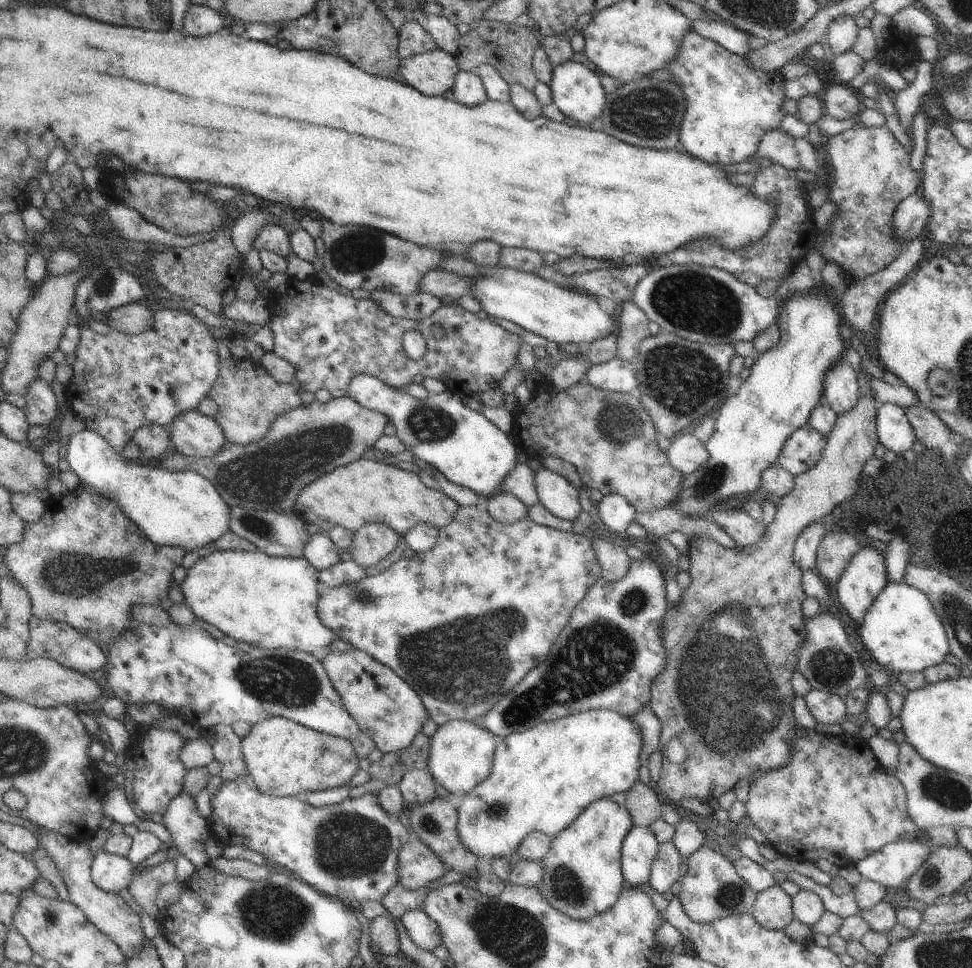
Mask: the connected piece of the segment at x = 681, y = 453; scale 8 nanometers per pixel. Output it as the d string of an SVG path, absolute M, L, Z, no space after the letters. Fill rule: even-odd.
M685 431L672 439L666 454L669 465L684 475L693 474L709 458L705 446L689 431Z

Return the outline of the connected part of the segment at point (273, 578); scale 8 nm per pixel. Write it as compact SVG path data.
M216 550L201 557L187 570L186 579L180 588L197 620L215 626L237 642L246 642L263 649L285 649L314 654L316 650L328 649L336 640L334 630L326 628L318 618L318 600L322 587L318 580L319 572L304 558L280 558L268 556L258 550Z

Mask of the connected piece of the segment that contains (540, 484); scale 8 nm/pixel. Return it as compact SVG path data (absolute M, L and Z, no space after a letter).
M542 467L535 472L535 490L539 502L560 519L574 522L582 510L579 502L580 490L560 474Z

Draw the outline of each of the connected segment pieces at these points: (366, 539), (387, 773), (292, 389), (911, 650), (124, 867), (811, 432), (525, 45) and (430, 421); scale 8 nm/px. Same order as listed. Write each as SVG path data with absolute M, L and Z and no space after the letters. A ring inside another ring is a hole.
M369 523L355 533L353 540L349 549L352 559L367 569L392 554L402 537L387 525Z
M421 731L409 748L387 753L381 759L370 764L366 771L370 780L352 787L350 798L360 798L368 793L378 794L384 788L399 785L403 775L413 769L427 769L430 740Z
M220 358L219 361L218 379L207 397L213 399L219 408L219 414L215 417L216 423L222 428L224 437L231 444L247 446L263 440L279 417L303 404L296 383L281 384L276 382L260 362L250 358L242 360L230 358L223 361Z
M904 581L890 582L886 585L866 612L862 624L859 625L858 634L864 648L873 657L873 666L887 671L892 676L904 671L923 671L926 667L943 663L950 653L946 631L940 622L940 617L934 612L930 598Z
M101 850L94 857L91 877L98 888L116 894L128 889L134 870L134 865L127 858Z
M807 423L786 440L777 463L794 477L799 477L816 466L826 444L826 436Z
M482 19L473 24L473 29L458 40L458 51L454 55L456 63L461 71L472 72L482 64L489 65L508 85L519 83L527 90L533 91L537 86L537 77L533 72L533 57L539 44L531 29L531 25L524 27L517 22L507 24Z
M361 373L354 376L347 389L347 397L352 398L366 409L383 413L396 427L396 435L404 443L408 451L429 465L434 465L454 485L472 490L482 499L490 499L502 491L503 483L518 463L518 453L512 438L501 432L485 415L464 406L462 397L449 391L438 395L429 395L425 399L417 399L408 393L397 391L387 386L374 376Z

